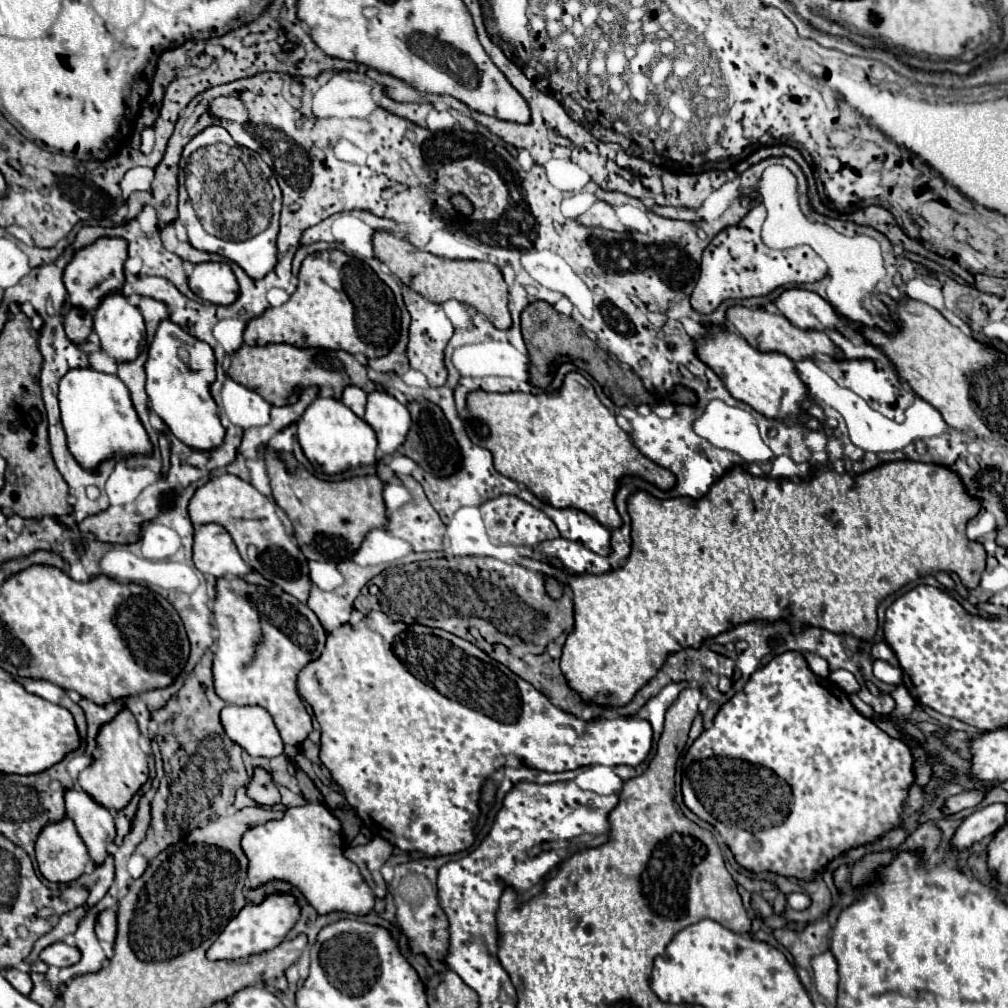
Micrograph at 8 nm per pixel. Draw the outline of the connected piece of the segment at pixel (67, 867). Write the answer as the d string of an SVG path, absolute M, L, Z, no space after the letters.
M69 817L47 825L35 843L39 871L47 881L71 883L79 879L91 857Z

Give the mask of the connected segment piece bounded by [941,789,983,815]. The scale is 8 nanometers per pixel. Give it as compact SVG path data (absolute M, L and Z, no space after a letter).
M983 789L963 791L963 793L959 793L959 795L949 797L949 799L943 803L941 811L943 811L943 815L953 815L953 813L959 813L961 809L975 807L975 805L981 801L981 797L983 797Z

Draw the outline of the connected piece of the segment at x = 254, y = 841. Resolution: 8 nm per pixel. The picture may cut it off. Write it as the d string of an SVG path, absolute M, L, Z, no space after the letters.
M305 803L301 807L289 807L281 821L267 821L263 825L257 825L249 829L243 835L241 847L245 855L249 857L249 871L247 871L247 883L251 889L265 885L269 881L285 881L293 885L307 903L313 905L317 915L327 915L333 911L343 911L351 915L369 915L375 905L375 897L369 889L369 885L363 881L359 867L343 857L343 835L341 835L341 823L327 811L327 807L319 803Z

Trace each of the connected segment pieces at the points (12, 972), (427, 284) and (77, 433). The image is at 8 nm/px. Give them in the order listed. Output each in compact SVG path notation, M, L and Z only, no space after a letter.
M7 969L5 971L5 979L23 995L29 995L31 989L33 989L29 973L23 973L23 971L17 971L17 969Z
M377 231L375 233L373 249L375 249L375 257L379 261L383 261L391 269L391 273L403 281L403 285L421 293L425 299L429 299L433 303L445 303L449 299L457 299L461 303L475 307L497 329L509 329L511 327L511 315L509 315L509 307L507 307L509 287L503 281L499 267L495 267L493 263L489 263L489 261L441 259L441 257L431 255L431 253L415 249L407 239L395 237L389 231Z
M91 367L87 369L71 369L59 383L59 409L61 409L61 423L63 431L67 435L67 449L71 451L73 459L85 469L85 471L97 471L97 467L103 461L109 459L129 459L133 455L149 457L153 451L153 445L149 441L149 435L133 407L129 389L117 375L99 373Z

